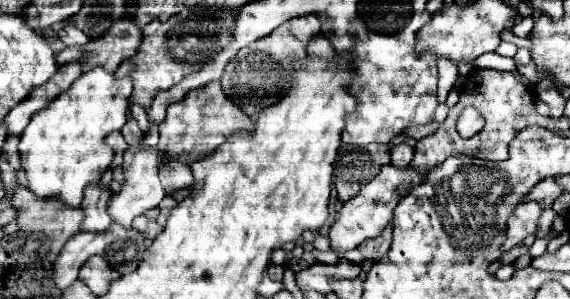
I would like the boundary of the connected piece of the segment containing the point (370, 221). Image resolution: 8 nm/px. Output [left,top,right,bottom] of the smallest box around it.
[328,166,422,254]

